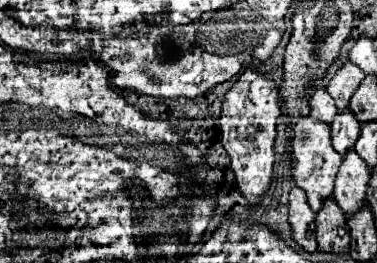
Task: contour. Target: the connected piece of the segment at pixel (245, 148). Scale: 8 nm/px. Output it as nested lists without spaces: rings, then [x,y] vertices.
[[[246,68],[238,82],[228,90],[222,102],[220,116],[220,136],[222,146],[226,148],[232,170],[236,174],[236,184],[248,204],[258,204],[270,184],[272,164],[274,164],[274,138],[276,138],[276,120],[282,114],[278,100],[278,84],[270,74],[262,74],[254,68]]]

